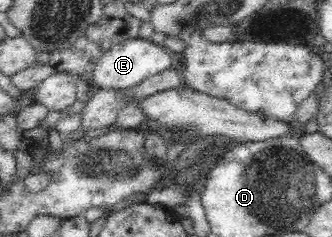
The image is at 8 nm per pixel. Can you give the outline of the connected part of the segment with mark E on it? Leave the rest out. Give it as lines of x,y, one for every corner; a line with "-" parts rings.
132,38
114,44
106,50
93,69
92,89
125,89
139,84
142,80
171,67
171,56
161,44
155,44
151,39

